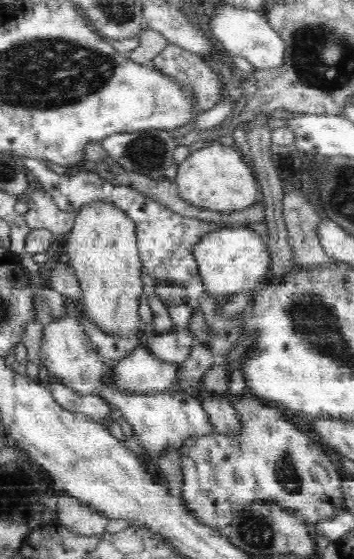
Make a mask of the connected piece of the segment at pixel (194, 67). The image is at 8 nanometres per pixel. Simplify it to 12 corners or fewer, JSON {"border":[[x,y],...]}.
{"border":[[167,42],[154,63],[200,94],[201,109],[220,99],[210,65]]}

